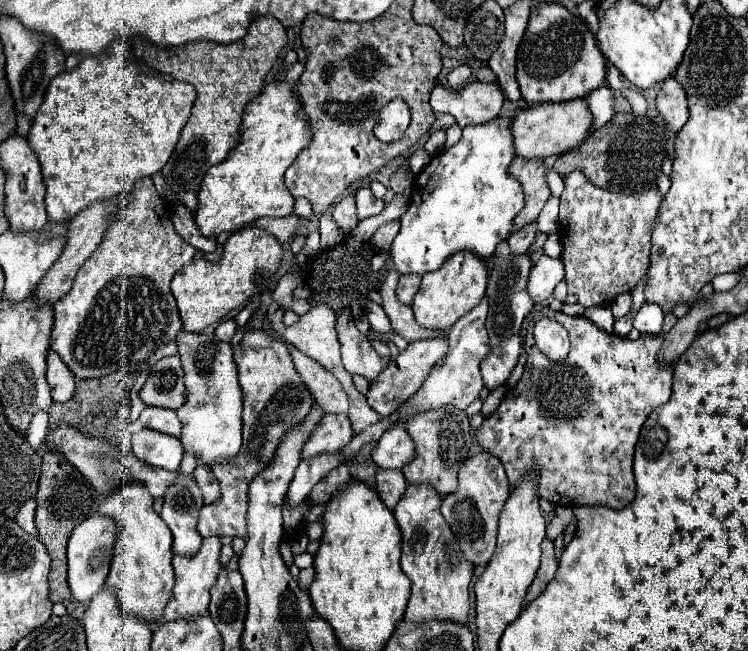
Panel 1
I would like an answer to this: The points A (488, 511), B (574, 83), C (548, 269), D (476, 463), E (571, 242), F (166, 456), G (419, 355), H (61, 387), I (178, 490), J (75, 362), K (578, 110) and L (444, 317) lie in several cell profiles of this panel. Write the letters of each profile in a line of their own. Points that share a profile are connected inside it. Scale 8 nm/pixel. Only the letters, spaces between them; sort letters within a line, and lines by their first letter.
A D
B
C
E
F
G
H
I
J
K
L

